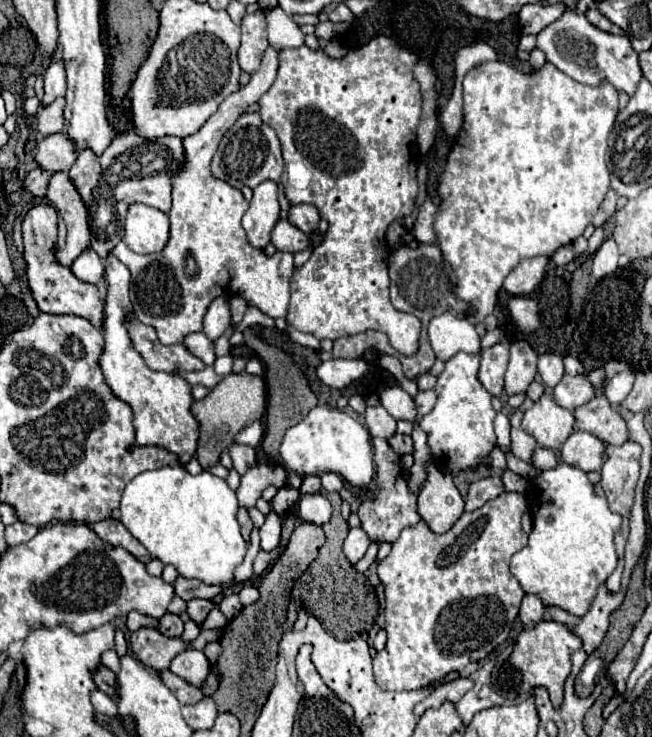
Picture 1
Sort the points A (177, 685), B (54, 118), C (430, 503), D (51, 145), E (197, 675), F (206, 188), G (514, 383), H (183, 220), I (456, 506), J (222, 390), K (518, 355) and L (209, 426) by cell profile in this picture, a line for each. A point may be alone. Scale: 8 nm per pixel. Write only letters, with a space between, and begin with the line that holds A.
A
B
C I
D
E
F H
G K
J L

